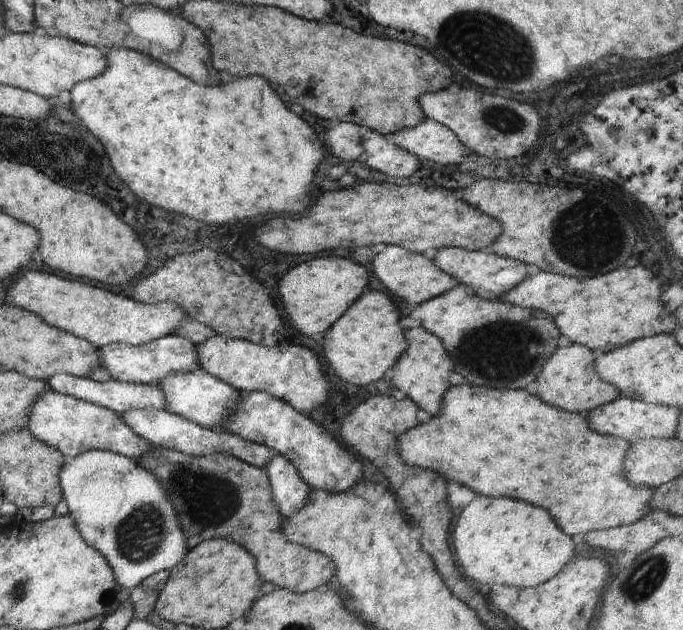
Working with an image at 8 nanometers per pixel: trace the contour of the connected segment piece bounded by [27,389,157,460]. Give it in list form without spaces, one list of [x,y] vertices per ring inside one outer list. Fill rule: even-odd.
[[[52,389],[50,392],[40,394],[38,400],[32,404],[27,429],[36,440],[60,450],[66,459],[78,456],[87,450],[98,449],[137,460],[157,449],[154,444],[138,436],[130,426],[126,426],[122,416],[115,411],[70,395],[57,393]]]

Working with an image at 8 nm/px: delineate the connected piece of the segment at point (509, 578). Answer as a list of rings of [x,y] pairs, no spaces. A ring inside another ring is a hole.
[[[476,496],[457,520],[452,532],[456,558],[462,572],[480,584],[538,586],[556,576],[574,550],[572,540],[552,522],[546,510],[520,500]]]

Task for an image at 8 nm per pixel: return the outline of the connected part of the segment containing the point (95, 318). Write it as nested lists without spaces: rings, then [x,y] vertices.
[[[24,272],[10,286],[6,300],[40,316],[50,326],[56,326],[60,330],[92,342],[96,348],[114,343],[130,346],[148,344],[163,336],[176,335],[176,330],[189,319],[184,308],[178,306],[176,302],[144,304],[132,297],[112,294],[112,292],[108,296],[108,290],[102,290],[98,286],[90,286],[82,282],[76,284],[76,280],[66,280],[46,272]]]

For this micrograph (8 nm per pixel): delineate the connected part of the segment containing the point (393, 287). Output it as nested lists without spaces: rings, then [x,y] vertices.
[[[386,246],[384,252],[376,254],[374,260],[372,260],[372,272],[376,274],[380,284],[386,286],[386,290],[390,292],[393,298],[397,297],[399,300],[405,300],[408,305],[422,304],[422,302],[436,298],[436,296],[440,296],[440,294],[444,294],[452,290],[454,286],[459,285],[456,278],[452,278],[450,274],[444,274],[440,268],[436,268],[422,254],[408,252],[400,246]]]

